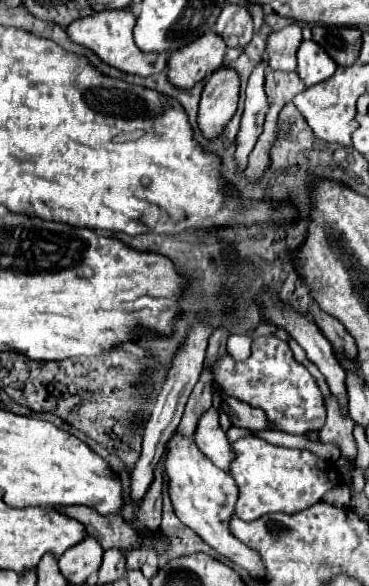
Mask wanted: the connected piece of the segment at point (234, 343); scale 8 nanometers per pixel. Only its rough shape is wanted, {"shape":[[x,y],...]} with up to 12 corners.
{"shape":[[230,335],[226,349],[235,361],[251,354],[253,339]]}

